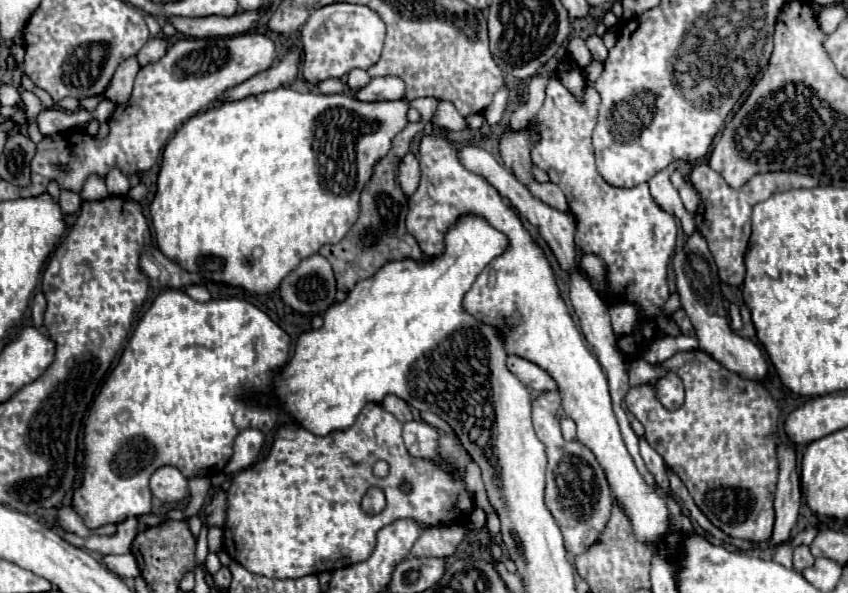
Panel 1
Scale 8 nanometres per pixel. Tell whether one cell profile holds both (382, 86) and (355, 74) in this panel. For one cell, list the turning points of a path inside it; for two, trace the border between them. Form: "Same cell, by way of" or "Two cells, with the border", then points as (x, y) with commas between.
Two cells, with the border (353, 93), (360, 91), (361, 89), (363, 89), (363, 87), (367, 86), (372, 78)

